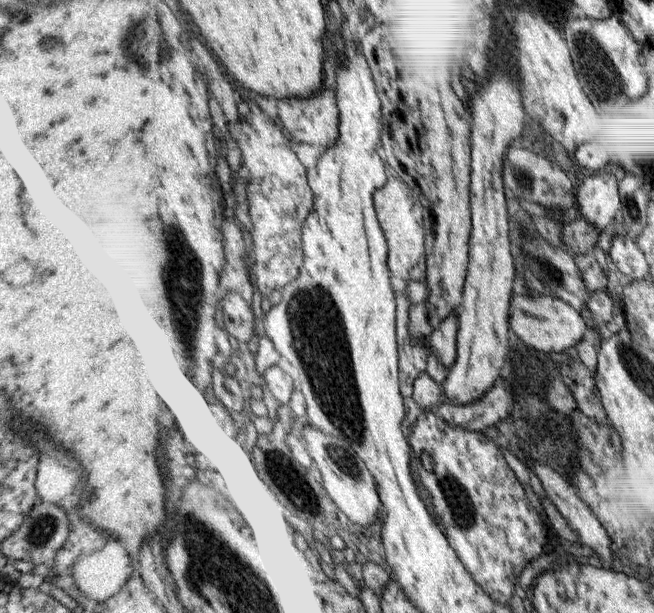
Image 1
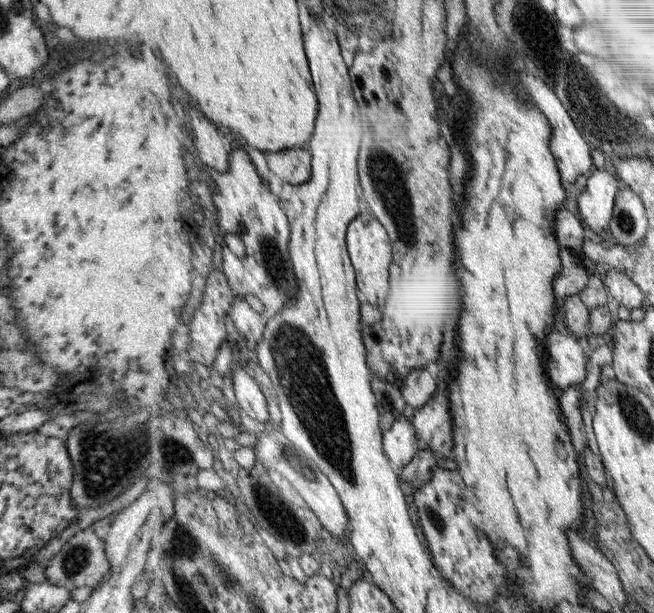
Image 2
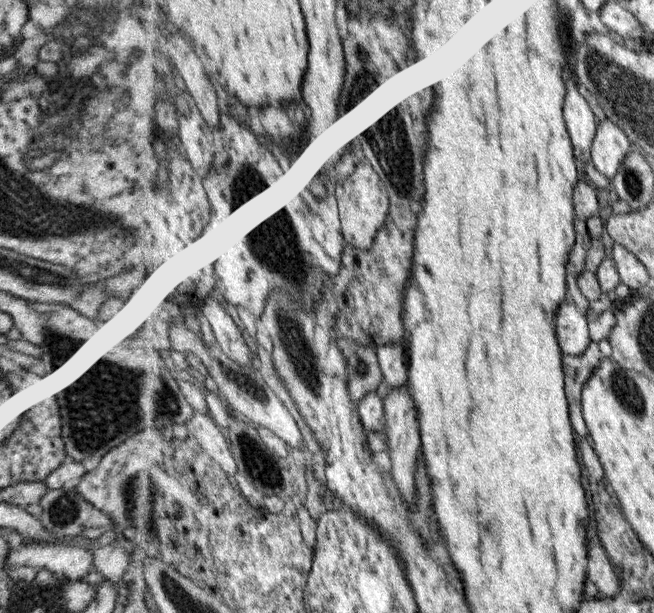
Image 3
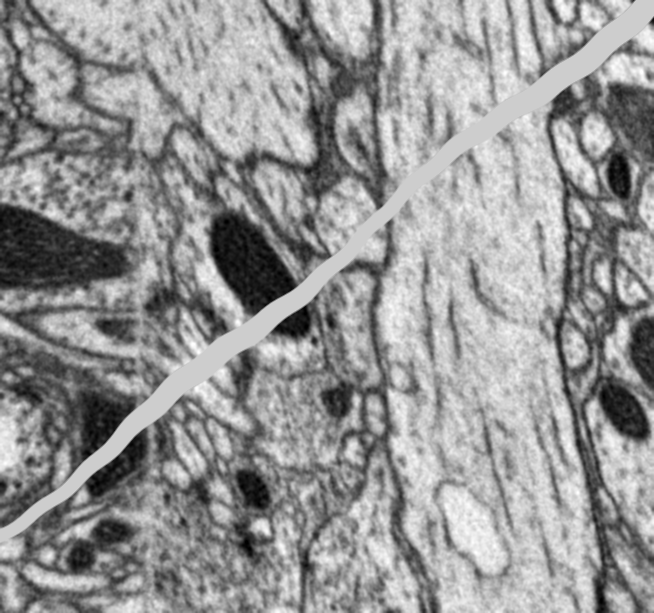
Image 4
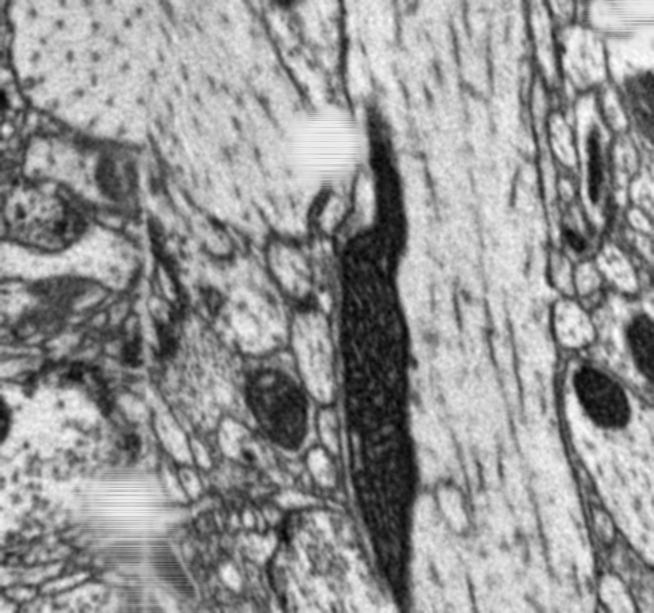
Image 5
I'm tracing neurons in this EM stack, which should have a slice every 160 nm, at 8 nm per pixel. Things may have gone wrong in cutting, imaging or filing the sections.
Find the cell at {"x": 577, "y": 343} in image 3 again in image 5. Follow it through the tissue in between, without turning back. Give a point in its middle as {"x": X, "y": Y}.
{"x": 574, "y": 327}

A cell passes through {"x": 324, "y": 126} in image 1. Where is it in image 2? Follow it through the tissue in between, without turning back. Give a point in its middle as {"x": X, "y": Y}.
{"x": 295, "y": 166}

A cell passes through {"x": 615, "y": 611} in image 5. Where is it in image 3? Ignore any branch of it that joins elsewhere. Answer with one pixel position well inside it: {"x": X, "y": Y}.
{"x": 602, "y": 573}

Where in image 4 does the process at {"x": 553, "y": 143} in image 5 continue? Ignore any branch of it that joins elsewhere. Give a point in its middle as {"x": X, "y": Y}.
{"x": 584, "y": 172}

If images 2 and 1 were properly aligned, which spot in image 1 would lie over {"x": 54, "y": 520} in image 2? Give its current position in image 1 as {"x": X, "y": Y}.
{"x": 32, "y": 495}

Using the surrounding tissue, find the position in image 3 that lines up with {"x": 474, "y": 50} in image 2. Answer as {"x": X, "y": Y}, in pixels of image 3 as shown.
{"x": 477, "y": 1}

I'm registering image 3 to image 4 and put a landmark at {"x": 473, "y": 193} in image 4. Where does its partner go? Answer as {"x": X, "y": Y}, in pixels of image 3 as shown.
{"x": 482, "y": 170}

